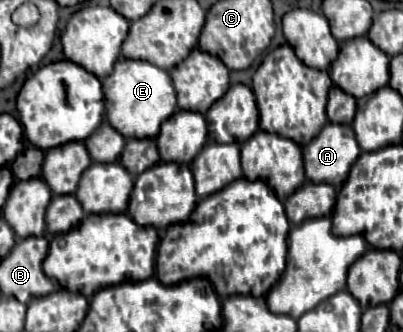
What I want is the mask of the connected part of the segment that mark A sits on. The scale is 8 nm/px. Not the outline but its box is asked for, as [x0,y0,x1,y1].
[302,122,360,186]

